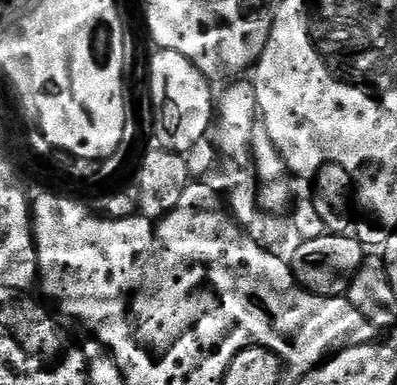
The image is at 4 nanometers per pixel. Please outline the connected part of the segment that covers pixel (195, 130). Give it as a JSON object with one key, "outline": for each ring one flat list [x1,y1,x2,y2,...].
{"outline":[[155,49,153,53,150,58,150,102,154,105,154,134,158,137,156,142,166,150,187,155,196,140,211,133,212,123,216,118,216,94,210,91,210,79,198,71,192,60,184,60,180,52]]}

